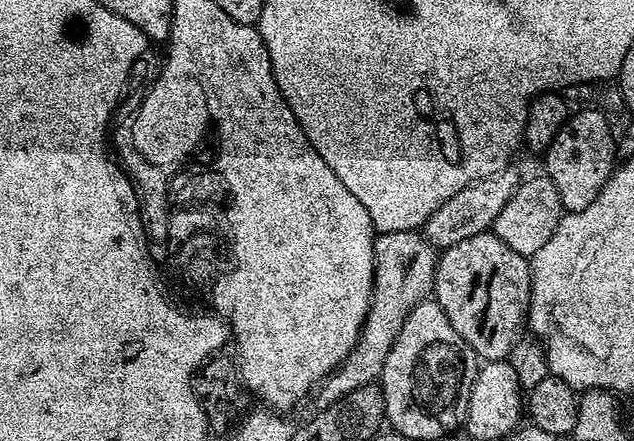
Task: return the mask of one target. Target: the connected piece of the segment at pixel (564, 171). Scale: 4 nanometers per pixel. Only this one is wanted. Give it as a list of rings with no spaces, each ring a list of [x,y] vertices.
[[[580,110],[571,115],[568,121],[554,136],[543,155],[546,177],[554,180],[554,188],[558,188],[558,196],[562,200],[565,211],[577,214],[590,204],[599,194],[604,192],[604,185],[612,177],[617,165],[617,135],[612,135],[612,126],[608,118],[600,110]]]

